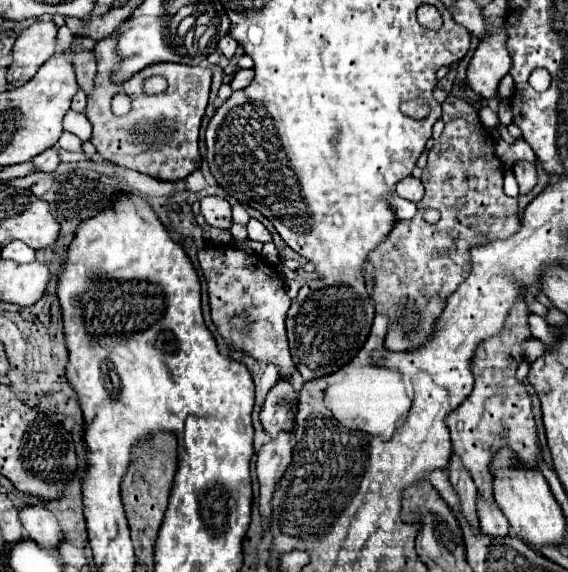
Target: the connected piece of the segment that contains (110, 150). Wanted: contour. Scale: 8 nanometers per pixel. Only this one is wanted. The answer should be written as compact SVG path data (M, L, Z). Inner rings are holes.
M117 31L95 45L97 74L95 87L93 93L89 93L87 111L85 111L87 119L93 125L91 143L95 145L99 155L103 155L105 161L145 173L161 181L181 181L189 173L193 173L201 161L197 141L199 141L201 119L205 115L205 107L209 99L211 71L203 67L191 67L179 63L157 63L143 69L133 79L115 85L111 83L111 74L122 61L118 53L115 53L115 35ZM151 75L161 75L167 79L169 87L165 93L159 95L143 93L143 81ZM117 93L125 93L131 97L131 111L125 117L115 117L111 111L111 99ZM143 141L153 141L153 143L147 145L145 149Z

